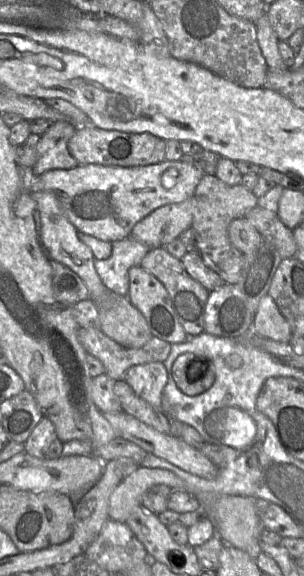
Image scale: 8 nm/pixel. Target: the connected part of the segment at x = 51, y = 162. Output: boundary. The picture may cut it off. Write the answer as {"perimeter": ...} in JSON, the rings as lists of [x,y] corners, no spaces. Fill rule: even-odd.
{"perimeter":[[[69,121],[51,123],[37,144],[37,161],[32,167],[35,177],[53,169],[72,169],[79,165],[68,150],[68,141],[76,130]]]}

